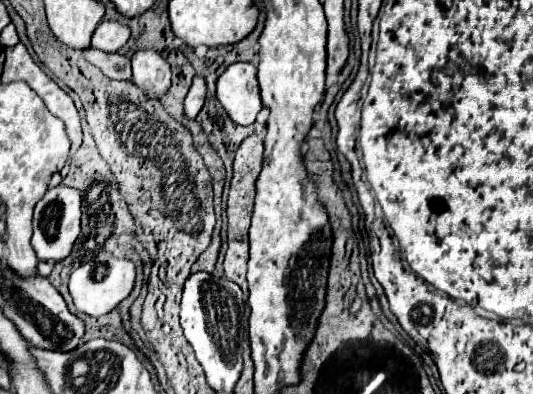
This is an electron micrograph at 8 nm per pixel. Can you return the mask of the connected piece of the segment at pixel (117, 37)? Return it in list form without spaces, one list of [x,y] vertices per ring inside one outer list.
[[[103,21],[93,33],[91,45],[95,49],[115,53],[129,41],[129,37],[131,37],[131,29],[127,25],[117,23],[117,21]]]

